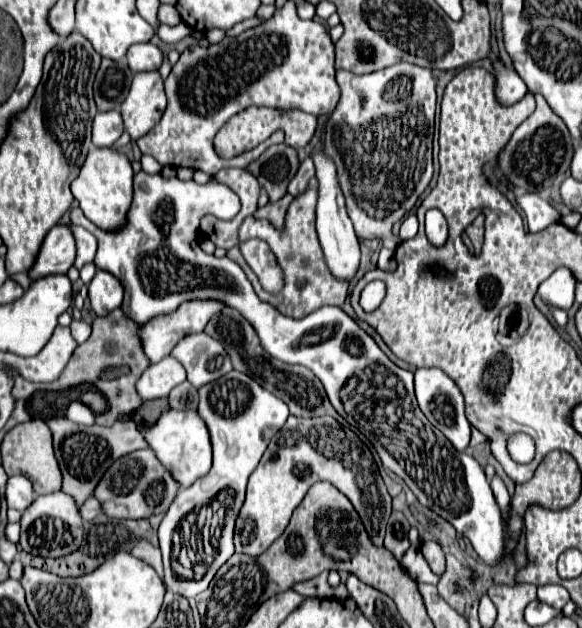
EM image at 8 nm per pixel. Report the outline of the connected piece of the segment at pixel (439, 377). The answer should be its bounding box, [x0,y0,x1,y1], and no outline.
[415,367,471,451]

